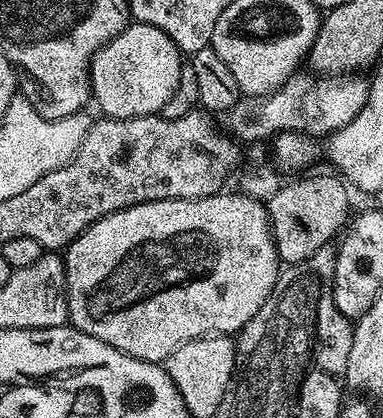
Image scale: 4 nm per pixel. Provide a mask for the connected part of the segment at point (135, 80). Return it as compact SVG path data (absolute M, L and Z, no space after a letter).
M131 22L115 39L105 43L90 62L93 102L98 102L101 114L111 119L157 115L164 101L172 97L172 89L176 89L176 81L180 81L183 66L183 52L178 50L168 33L156 29L156 25Z

